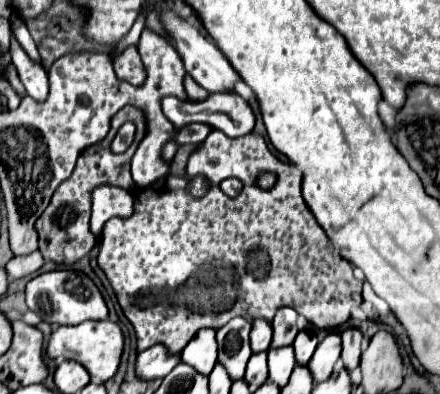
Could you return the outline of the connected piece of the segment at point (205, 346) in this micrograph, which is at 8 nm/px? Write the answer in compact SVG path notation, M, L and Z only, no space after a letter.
M203 328L193 336L193 340L183 348L181 358L185 364L193 366L201 374L209 374L217 362L217 340L213 328Z

